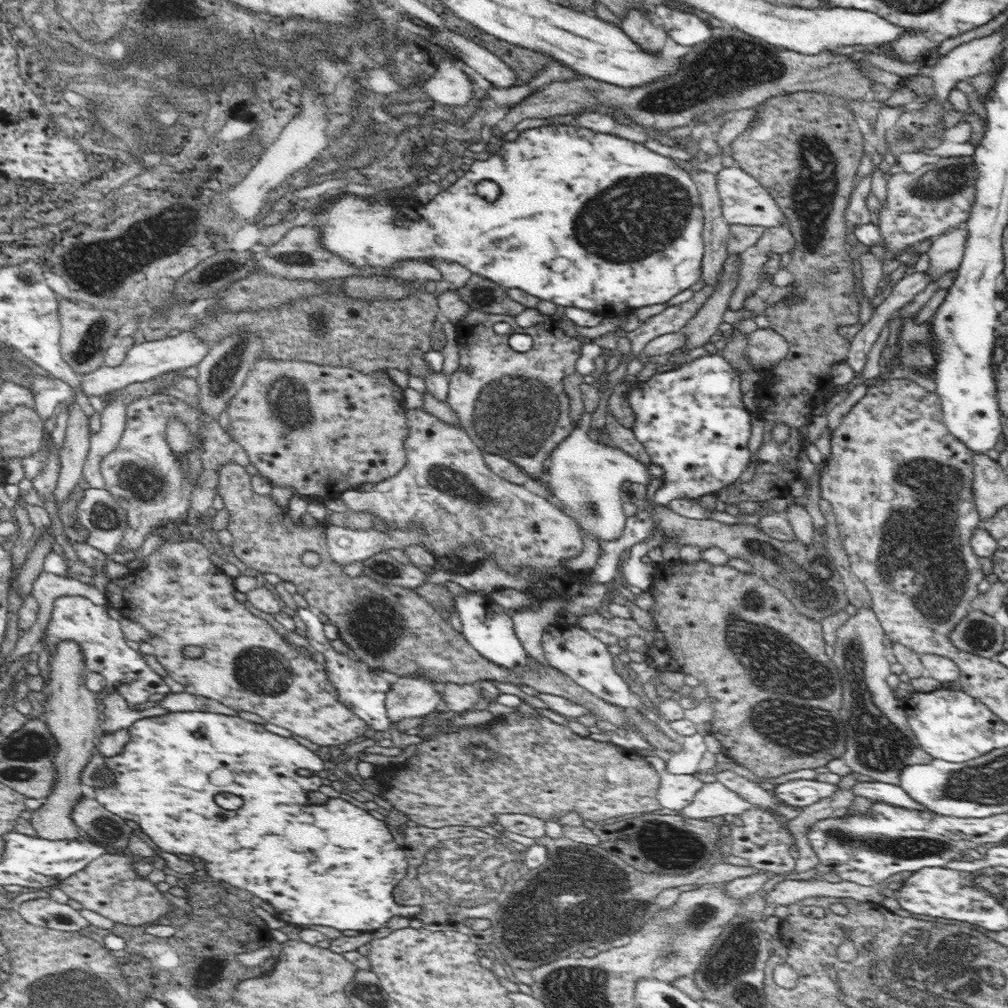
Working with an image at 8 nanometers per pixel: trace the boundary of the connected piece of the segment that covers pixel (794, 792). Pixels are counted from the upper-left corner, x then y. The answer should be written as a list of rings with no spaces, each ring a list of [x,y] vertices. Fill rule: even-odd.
[[[795,779],[775,787],[775,796],[785,804],[794,807],[807,807],[811,804],[820,804],[820,800],[828,799],[837,791],[837,784],[820,781]]]

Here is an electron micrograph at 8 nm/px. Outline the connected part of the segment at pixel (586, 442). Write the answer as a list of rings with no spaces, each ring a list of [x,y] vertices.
[[[585,412],[579,427],[549,452],[546,461],[549,488],[551,494],[561,502],[562,511],[577,522],[583,538],[614,541],[625,532],[627,516],[622,507],[623,485],[634,482],[648,487],[652,477],[648,466],[621,449],[592,442],[587,434],[591,421],[592,414]]]

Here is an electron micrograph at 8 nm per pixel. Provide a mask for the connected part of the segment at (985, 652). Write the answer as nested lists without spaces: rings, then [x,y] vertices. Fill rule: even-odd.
[[[970,610],[952,628],[950,641],[962,651],[992,659],[1004,650],[1004,629],[993,616]]]

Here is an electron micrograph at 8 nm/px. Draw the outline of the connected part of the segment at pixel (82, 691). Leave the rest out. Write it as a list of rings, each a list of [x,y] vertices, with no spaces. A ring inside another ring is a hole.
[[[62,640],[51,653],[49,676],[50,694],[44,705],[44,721],[57,742],[53,758],[56,769],[55,783],[41,806],[31,811],[30,823],[36,837],[46,840],[76,840],[79,838],[78,825],[72,820],[72,810],[82,798],[80,774],[97,751],[96,741],[101,722],[98,719],[98,704],[94,692],[84,685],[88,674],[80,645],[73,640]]]

